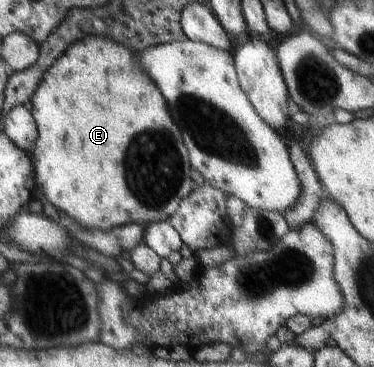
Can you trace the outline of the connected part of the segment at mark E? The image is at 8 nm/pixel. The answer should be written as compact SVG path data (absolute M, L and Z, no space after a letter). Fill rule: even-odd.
M87 35L81 40L76 40L45 71L42 81L30 100L31 106L33 106L31 114L35 119L38 130L38 137L30 154L31 158L35 159L35 190L42 190L47 201L57 210L63 210L63 212L69 214L69 218L79 223L84 229L106 231L128 223L146 224L165 221L176 213L180 202L195 189L196 185L194 180L191 179L191 170L193 168L179 127L173 118L171 118L169 107L163 95L159 92L151 78L148 77L148 74L144 71L144 68L140 65L138 58L130 47L118 43L111 37L101 35Z

